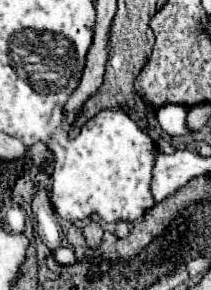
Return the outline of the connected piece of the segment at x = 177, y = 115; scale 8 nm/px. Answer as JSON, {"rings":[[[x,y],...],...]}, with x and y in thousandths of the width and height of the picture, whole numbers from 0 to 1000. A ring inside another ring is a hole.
{"rings":[[[787,355],[777,369],[749,376],[749,424],[758,438],[834,472],[834,466],[882,466],[900,459],[900,438],[882,424],[882,390],[891,390],[891,369],[882,362],[825,362],[825,355]]]}

